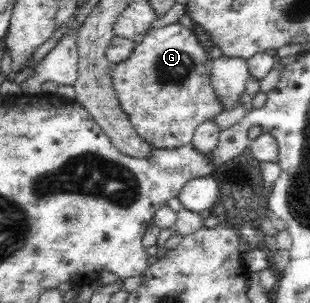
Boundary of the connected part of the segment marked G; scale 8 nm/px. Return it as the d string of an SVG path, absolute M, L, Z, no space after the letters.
M174 22L138 40L126 61L112 66L111 82L118 103L137 134L153 149L186 147L191 143L198 125L212 121L222 111L209 82L208 65L209 60L196 34Z

